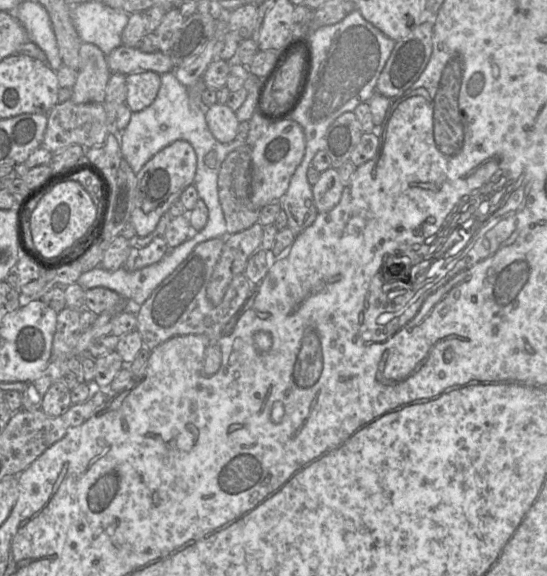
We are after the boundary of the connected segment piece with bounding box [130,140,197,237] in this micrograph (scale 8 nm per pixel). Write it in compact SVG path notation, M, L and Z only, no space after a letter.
M177 140L156 153L137 174L135 207L130 222L139 237L152 233L162 215L180 198L182 192L194 183L197 171L197 156L193 146L185 140Z

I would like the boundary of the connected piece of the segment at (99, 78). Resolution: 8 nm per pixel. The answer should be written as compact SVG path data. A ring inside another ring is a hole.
M95 44L80 46L80 68L70 100L75 104L104 103L106 86L112 75L106 55Z

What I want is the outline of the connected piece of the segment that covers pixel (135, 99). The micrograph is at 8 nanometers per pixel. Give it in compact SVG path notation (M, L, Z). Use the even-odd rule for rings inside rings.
M154 71L134 72L126 76L126 104L132 112L149 107L161 86L161 75Z

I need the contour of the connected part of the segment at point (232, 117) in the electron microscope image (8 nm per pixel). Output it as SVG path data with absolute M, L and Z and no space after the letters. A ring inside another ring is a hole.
M214 104L205 110L205 118L213 136L221 143L232 142L238 132L236 113L226 104Z

